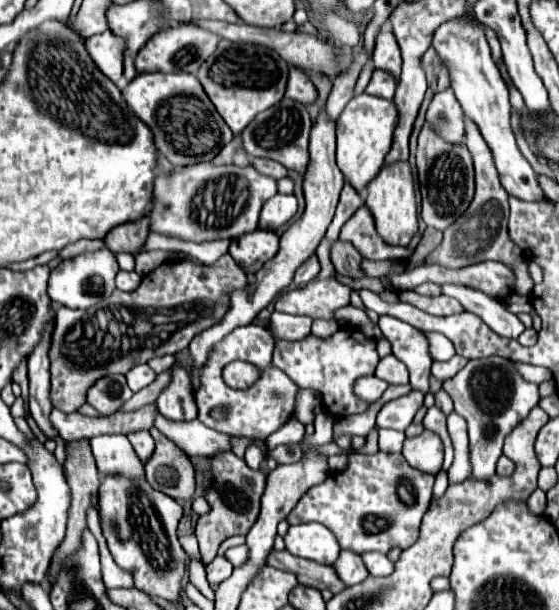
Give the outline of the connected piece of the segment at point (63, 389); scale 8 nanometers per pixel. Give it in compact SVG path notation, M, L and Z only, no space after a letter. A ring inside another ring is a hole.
M226 253L212 265L188 259L166 261L144 275L136 291L124 293L116 289L112 297L86 311L62 305L56 311L50 347L52 405L64 413L72 413L86 403L86 389L96 379L112 373L128 373L152 357L184 351L196 333L222 319L230 293L246 287L246 283L246 273Z

